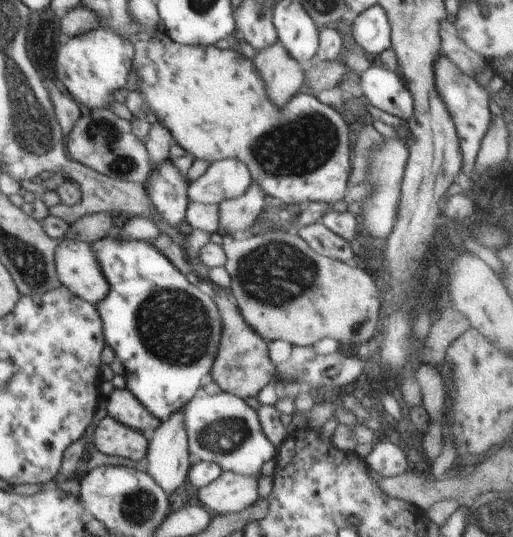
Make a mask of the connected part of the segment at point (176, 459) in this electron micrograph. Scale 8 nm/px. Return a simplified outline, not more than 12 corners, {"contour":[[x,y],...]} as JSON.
{"contour":[[182,409],[147,447],[147,472],[171,496],[190,471]]}

